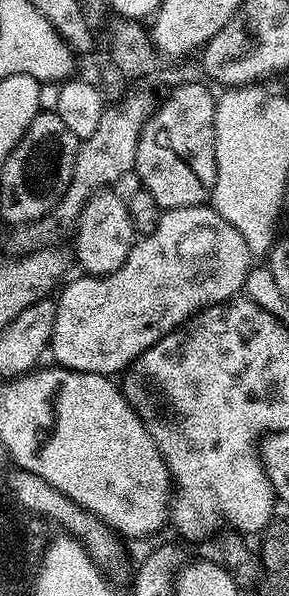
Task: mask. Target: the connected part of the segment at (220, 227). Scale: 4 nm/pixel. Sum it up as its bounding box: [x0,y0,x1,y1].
[48,204,252,375]

